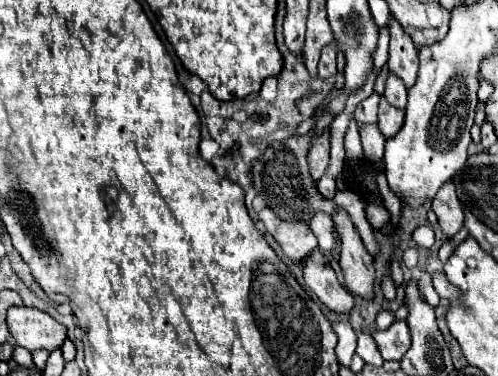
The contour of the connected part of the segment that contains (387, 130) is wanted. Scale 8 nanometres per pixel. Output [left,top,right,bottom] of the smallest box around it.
[378,97,404,139]

